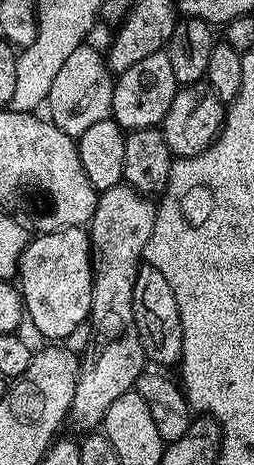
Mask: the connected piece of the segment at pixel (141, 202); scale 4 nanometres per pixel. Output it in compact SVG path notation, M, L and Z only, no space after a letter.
M120 183L102 190L99 193L99 201L95 204L95 210L89 222L89 236L91 239L91 316L89 318L89 329L91 325L91 350L87 354L82 354L81 364L79 367L79 378L77 379L77 391L75 398L71 404L71 411L69 414L70 424L75 424L77 428L82 431L91 431L96 427L102 426L105 419L105 411L109 411L109 407L120 397L126 393L132 392L137 383L137 379L145 371L145 358L143 356L143 348L141 347L141 339L137 335L137 323L133 319L133 283L137 279L137 271L145 257L145 250L149 243L149 235L153 235L153 223L155 222L155 211L157 205L150 196L139 193L136 189L132 189L126 183Z

